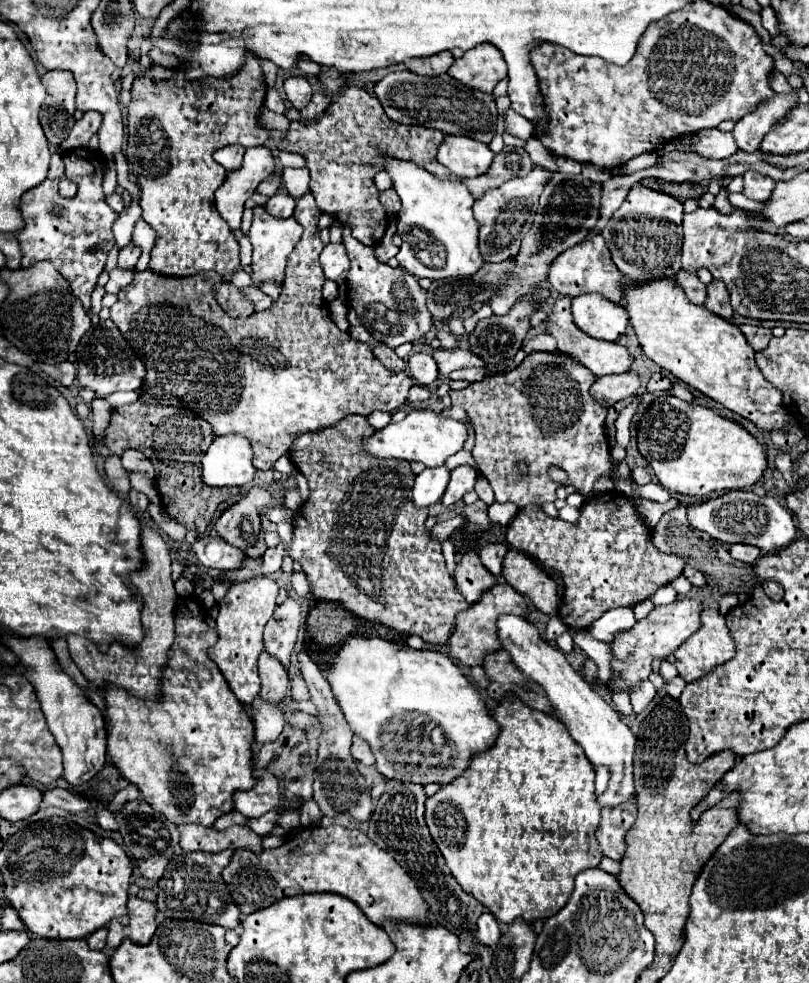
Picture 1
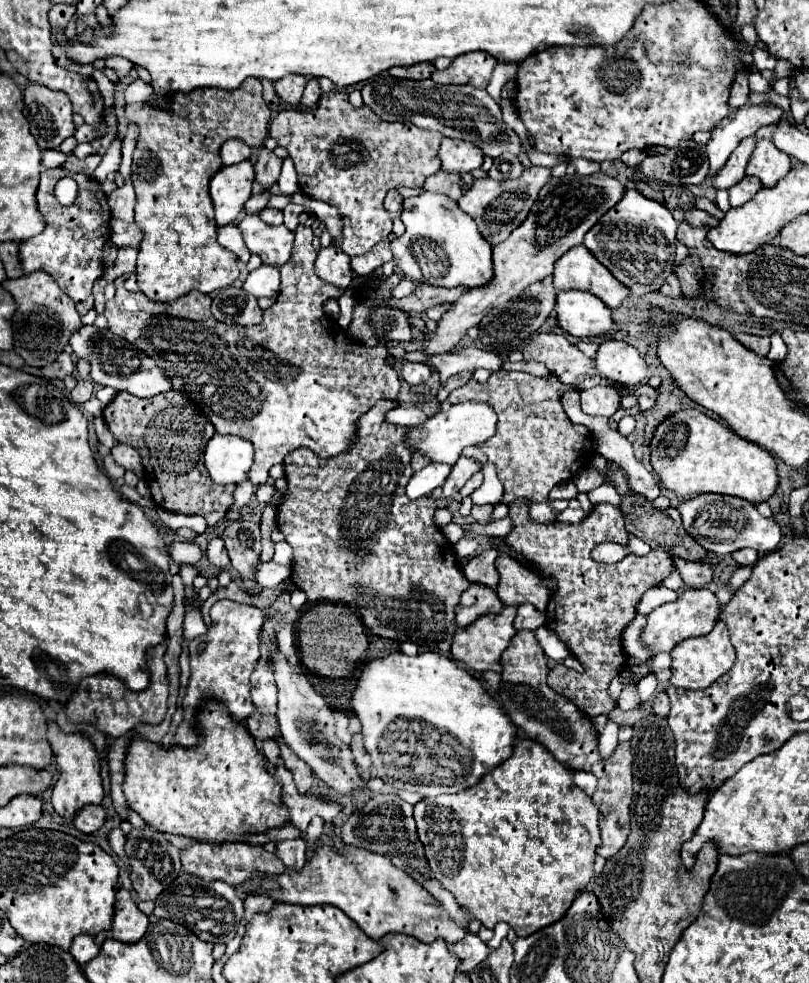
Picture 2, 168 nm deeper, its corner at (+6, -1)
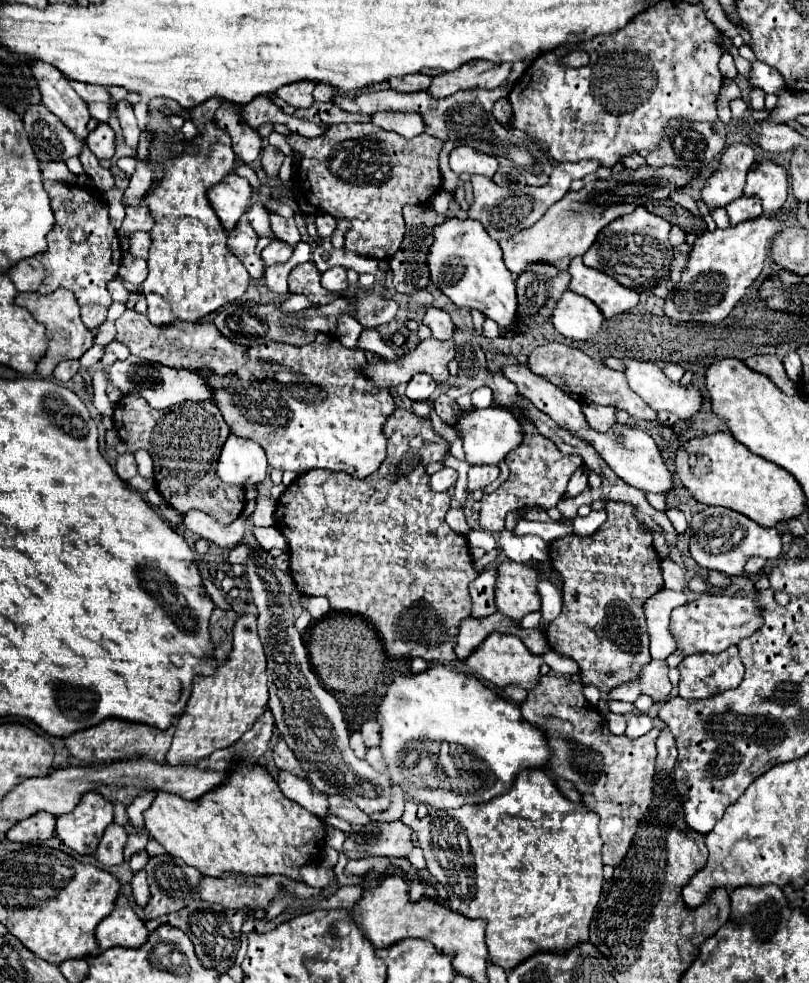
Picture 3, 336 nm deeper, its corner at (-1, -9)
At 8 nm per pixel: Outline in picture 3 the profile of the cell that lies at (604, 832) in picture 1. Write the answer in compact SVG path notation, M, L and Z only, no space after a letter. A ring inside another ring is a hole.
M542 675L538 687L528 691L528 699L520 705L520 711L526 721L546 731L548 745L554 751L550 771L556 777L572 781L582 795L582 803L600 815L599 831L604 845L616 847L616 863L608 865L620 865L630 849L640 819L652 805L654 743L660 731L652 729L634 741L626 735L610 733L606 717L584 699L582 685L556 675Z

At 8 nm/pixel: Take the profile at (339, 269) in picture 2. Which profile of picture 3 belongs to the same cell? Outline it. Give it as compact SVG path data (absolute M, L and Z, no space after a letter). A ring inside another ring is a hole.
M332 267L326 273L322 273L322 287L330 293L342 293L348 289L348 277L344 267Z

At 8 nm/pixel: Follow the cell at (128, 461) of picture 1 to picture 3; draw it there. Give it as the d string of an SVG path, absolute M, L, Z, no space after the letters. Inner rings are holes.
M124 453L124 455L118 455L116 459L116 473L122 481L128 481L136 475L136 459L132 453Z

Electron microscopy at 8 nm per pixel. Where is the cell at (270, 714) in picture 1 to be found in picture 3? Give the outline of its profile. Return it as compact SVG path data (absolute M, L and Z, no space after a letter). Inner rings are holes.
M282 771L278 775L278 787L288 799L296 801L316 817L324 819L328 815L328 795L316 791L304 777L296 777L292 773Z

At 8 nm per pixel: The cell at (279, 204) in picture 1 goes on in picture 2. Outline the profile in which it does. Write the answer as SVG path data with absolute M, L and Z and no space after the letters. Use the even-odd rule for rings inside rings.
M265 207L265 209L259 213L259 217L261 217L265 223L269 223L269 225L281 225L281 223L283 223L283 211L279 211L279 209Z

